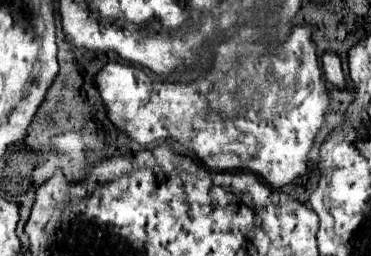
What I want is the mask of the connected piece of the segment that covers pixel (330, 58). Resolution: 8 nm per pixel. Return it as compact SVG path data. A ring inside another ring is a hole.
M332 50L324 52L324 74L328 82L336 84L338 88L344 88L344 72L342 72L342 62L340 56Z

